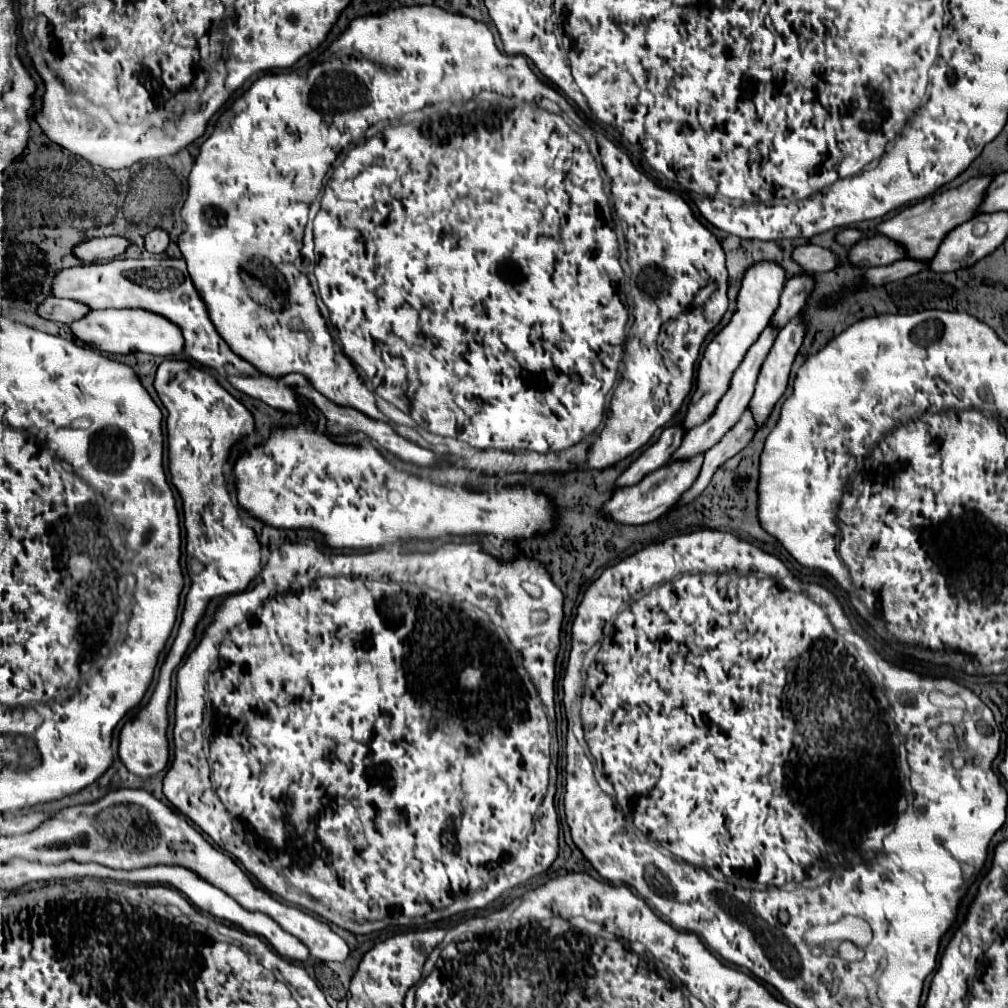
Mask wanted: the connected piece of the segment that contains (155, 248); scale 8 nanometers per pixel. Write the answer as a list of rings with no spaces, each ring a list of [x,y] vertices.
[[[155,228],[145,236],[145,248],[149,252],[153,252],[153,254],[165,252],[167,246],[169,246],[169,234],[165,230],[161,230],[161,228]]]

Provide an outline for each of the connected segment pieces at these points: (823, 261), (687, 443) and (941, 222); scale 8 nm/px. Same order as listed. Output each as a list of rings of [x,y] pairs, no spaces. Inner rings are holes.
[[[813,244],[797,246],[793,250],[793,258],[795,262],[799,262],[803,270],[809,270],[809,272],[829,272],[839,266],[839,260],[831,250],[813,246]]]
[[[767,326],[763,332],[761,332],[761,336],[759,336],[759,340],[747,350],[747,354],[745,354],[745,358],[743,358],[743,362],[739,364],[739,368],[735,370],[735,374],[733,374],[733,380],[731,380],[731,384],[729,384],[729,390],[723,394],[723,398],[719,400],[719,404],[717,404],[717,408],[715,408],[715,412],[703,422],[703,424],[699,424],[699,426],[695,426],[695,428],[691,428],[687,434],[685,434],[685,438],[683,438],[683,444],[681,444],[681,448],[673,454],[673,458],[671,460],[683,460],[683,458],[689,458],[689,456],[695,456],[695,454],[699,454],[699,452],[707,452],[739,418],[741,418],[741,414],[743,414],[743,410],[749,406],[749,400],[751,400],[751,396],[753,396],[753,392],[755,392],[755,380],[757,380],[757,376],[759,376],[759,368],[763,366],[763,360],[767,358],[767,354],[769,354],[769,350],[771,350],[771,346],[775,344],[775,336],[777,336],[777,332],[779,332],[781,328],[775,328],[775,326]]]
[[[993,174],[991,176],[977,176],[977,178],[967,180],[959,188],[951,188],[951,190],[933,194],[933,196],[929,196],[929,198],[925,198],[905,210],[901,210],[897,216],[893,216],[891,220],[877,226],[877,230],[881,234],[897,240],[899,244],[903,244],[909,252],[909,258],[931,260],[935,256],[935,250],[939,250],[939,244],[945,240],[947,232],[951,232],[959,224],[963,224],[979,214],[979,206],[983,204],[987,188],[993,182],[993,178],[995,178]]]

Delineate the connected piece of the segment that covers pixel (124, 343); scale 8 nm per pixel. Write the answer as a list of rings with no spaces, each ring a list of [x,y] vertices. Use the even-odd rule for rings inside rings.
[[[105,308],[89,312],[85,318],[71,324],[71,330],[77,338],[91,344],[101,352],[147,352],[153,356],[175,356],[183,352],[183,334],[171,320],[143,308]]]

